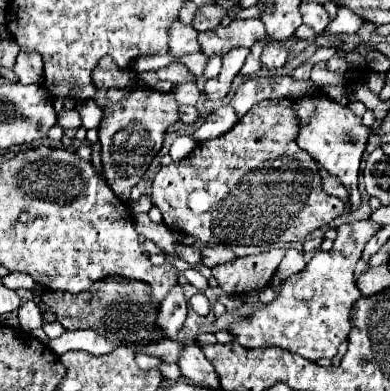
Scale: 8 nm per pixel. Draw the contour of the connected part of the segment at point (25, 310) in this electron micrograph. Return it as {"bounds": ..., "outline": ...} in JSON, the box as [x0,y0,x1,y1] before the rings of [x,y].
{"bounds":[17,300,43,332],"outline":[[[29,300],[27,304],[23,304],[23,306],[19,308],[17,316],[19,316],[19,326],[21,326],[21,330],[25,330],[25,332],[33,332],[33,330],[37,330],[37,328],[43,326],[41,312],[39,312],[39,308],[37,308],[37,304],[35,304],[33,300]]]}

